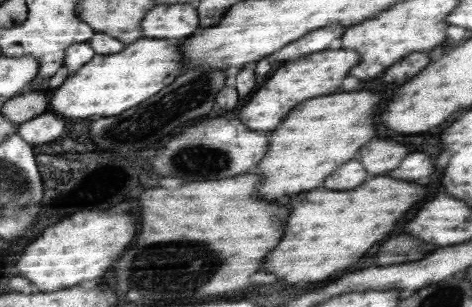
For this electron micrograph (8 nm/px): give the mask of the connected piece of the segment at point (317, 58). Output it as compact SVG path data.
M323 50L323 52L315 52L311 56L303 56L295 62L287 62L285 66L281 66L279 70L273 72L273 78L269 78L265 82L265 86L261 86L249 100L247 104L241 106L239 110L239 120L243 120L243 124L251 124L251 128L255 130L273 130L275 126L279 126L279 118L283 120L285 114L299 102L315 98L315 96L323 96L323 94L333 94L339 90L339 82L347 76L347 72L359 62L359 54L357 52L345 52L345 50Z

